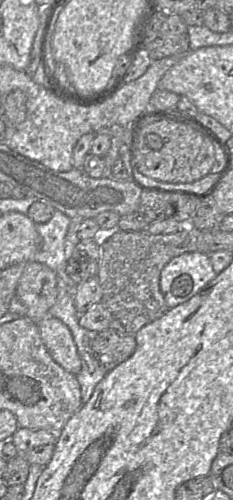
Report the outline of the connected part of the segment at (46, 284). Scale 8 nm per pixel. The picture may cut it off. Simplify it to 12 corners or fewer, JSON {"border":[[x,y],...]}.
{"border":[[28,261],[16,296],[37,325],[58,297],[58,276]]}

